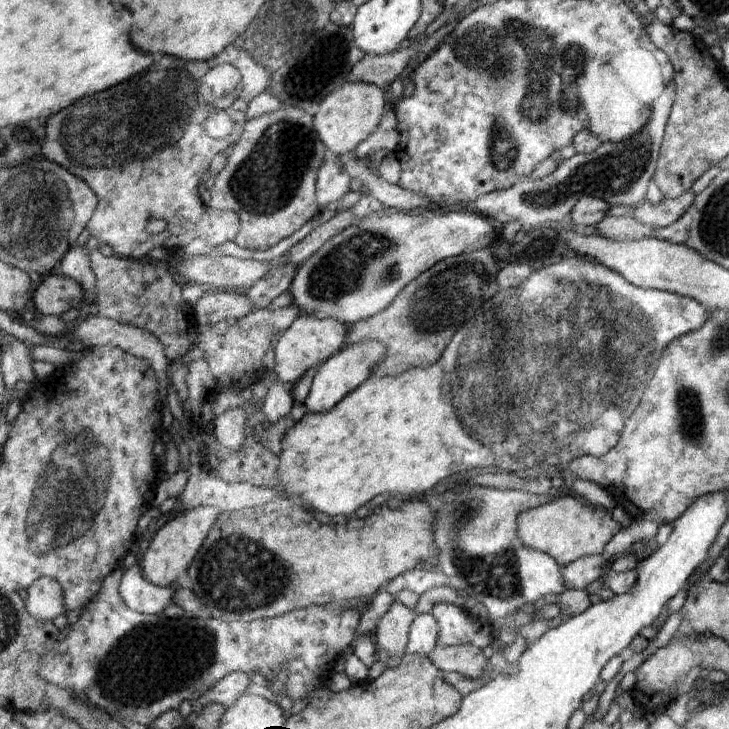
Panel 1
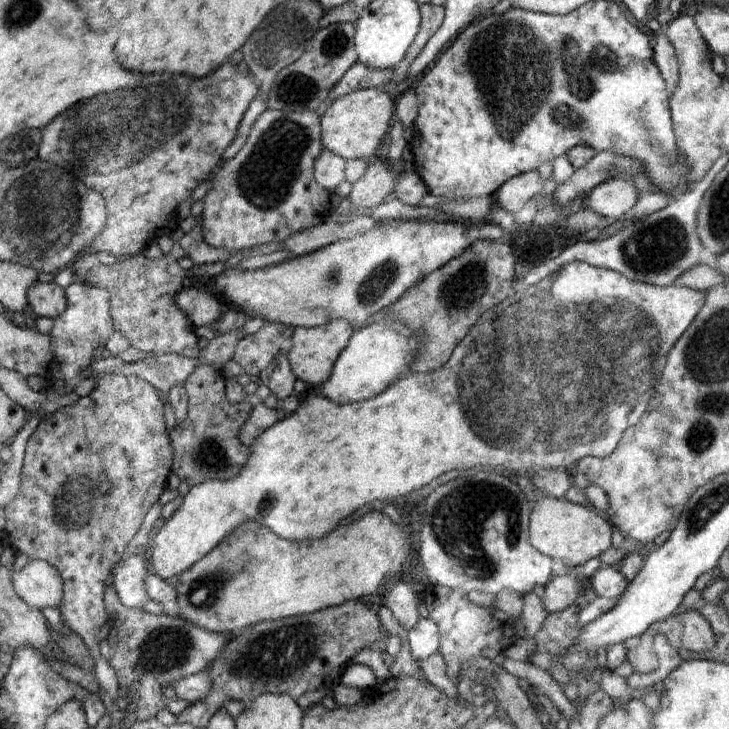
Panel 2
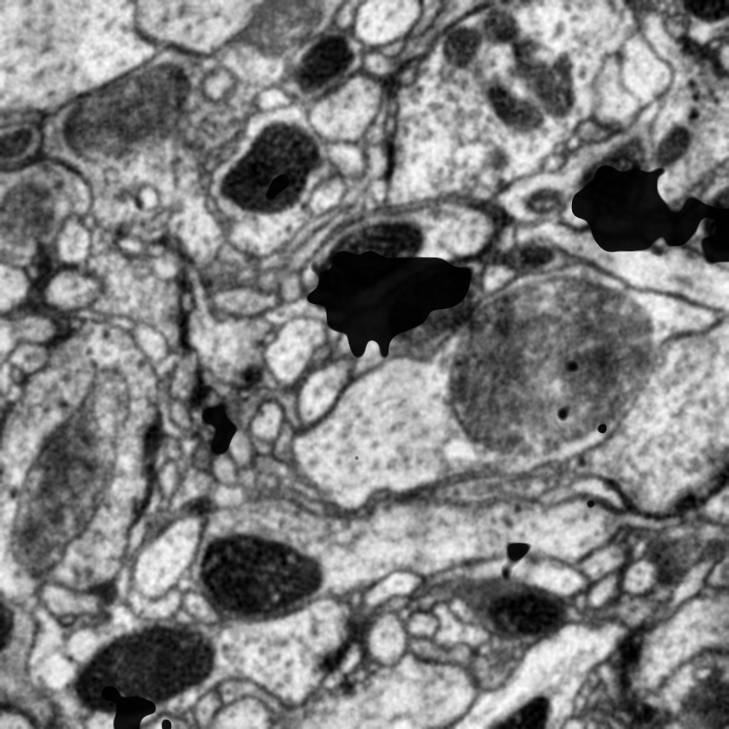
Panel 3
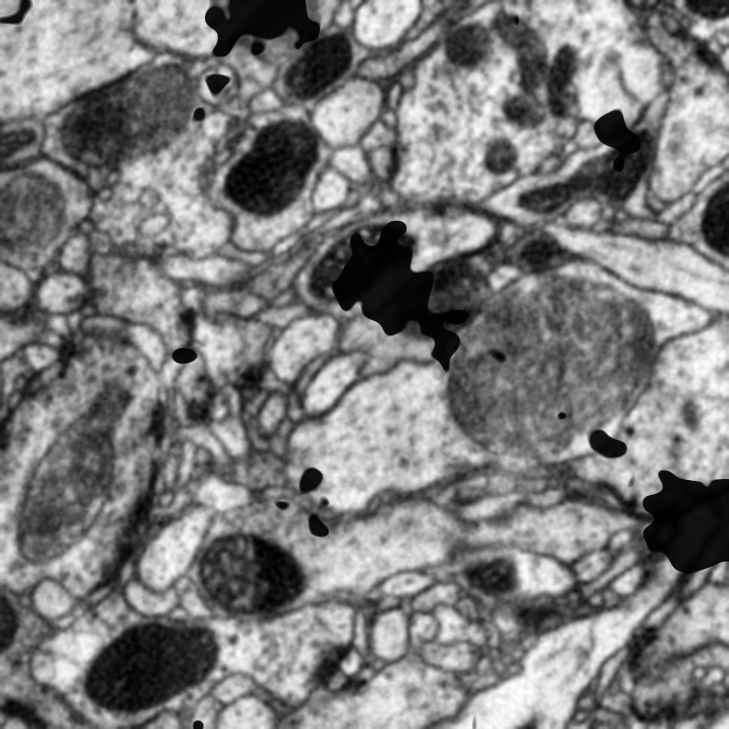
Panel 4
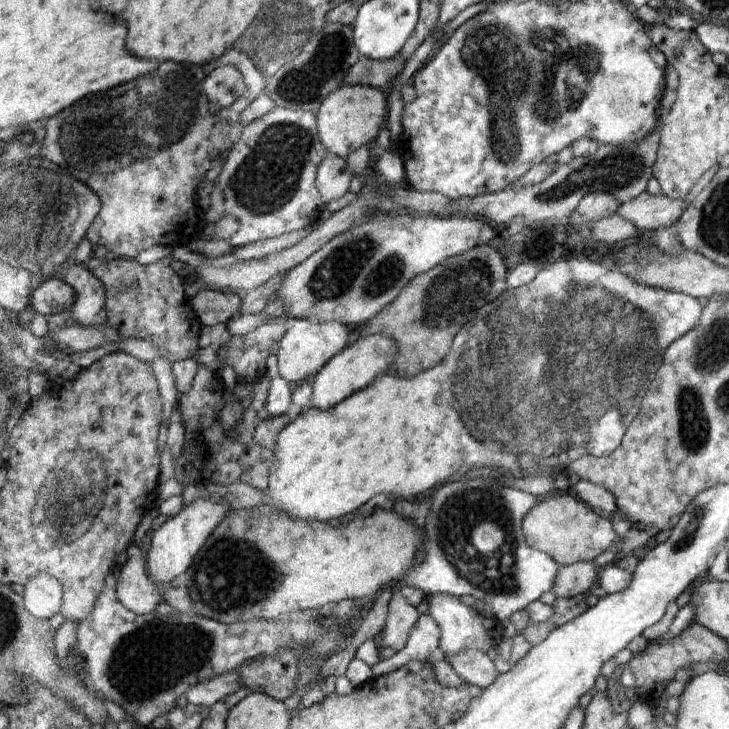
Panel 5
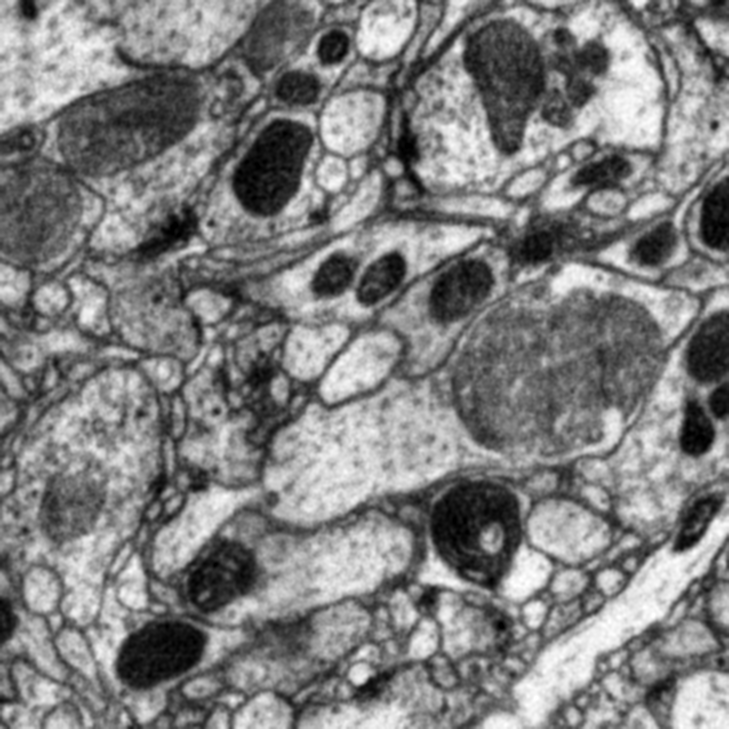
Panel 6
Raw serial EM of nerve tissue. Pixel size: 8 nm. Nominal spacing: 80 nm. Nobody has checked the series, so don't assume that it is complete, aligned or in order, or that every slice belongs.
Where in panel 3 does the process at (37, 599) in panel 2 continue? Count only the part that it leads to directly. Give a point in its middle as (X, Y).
(61, 601)

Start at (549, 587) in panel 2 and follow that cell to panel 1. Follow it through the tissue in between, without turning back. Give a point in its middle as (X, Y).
(582, 574)

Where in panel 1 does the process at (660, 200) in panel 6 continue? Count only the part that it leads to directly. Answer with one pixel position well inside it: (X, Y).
(667, 212)

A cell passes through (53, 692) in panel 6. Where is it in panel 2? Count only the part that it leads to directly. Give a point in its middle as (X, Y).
(32, 690)

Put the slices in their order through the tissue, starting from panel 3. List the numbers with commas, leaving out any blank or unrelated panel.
3, 4, 1, 5, 6, 2

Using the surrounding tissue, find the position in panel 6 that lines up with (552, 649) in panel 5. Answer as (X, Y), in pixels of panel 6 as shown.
(552, 649)

